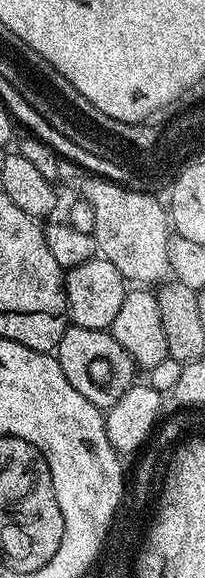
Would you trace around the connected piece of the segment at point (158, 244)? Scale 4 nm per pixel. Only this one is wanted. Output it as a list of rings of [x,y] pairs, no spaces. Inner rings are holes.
[[[84,176],[80,182],[79,197],[89,202],[90,207],[94,208],[94,228],[91,232],[96,239],[97,251],[122,276],[132,284],[160,284],[169,277],[170,267],[168,265],[168,239],[170,237],[170,214],[156,198],[151,198],[148,192],[144,190],[130,190],[122,186],[119,182],[110,182],[107,178],[98,178],[95,176]]]

